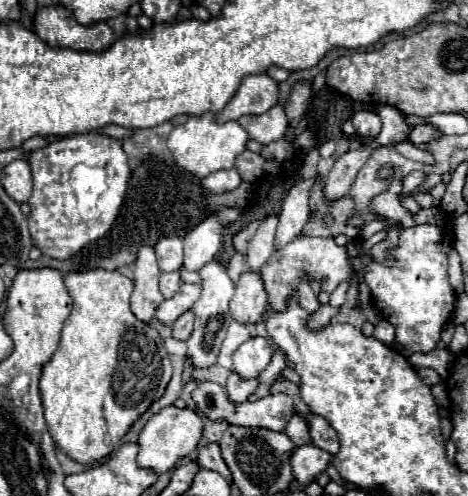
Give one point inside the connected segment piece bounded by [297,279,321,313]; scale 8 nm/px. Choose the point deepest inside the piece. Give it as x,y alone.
307,299

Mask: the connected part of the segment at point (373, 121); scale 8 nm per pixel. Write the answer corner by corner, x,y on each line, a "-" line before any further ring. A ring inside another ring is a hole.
357,111
351,121
353,121
357,135
361,135
361,137
375,137
381,131
381,119
379,119
379,115
375,115
371,111

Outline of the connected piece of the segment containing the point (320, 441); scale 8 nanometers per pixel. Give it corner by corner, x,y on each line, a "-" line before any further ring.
309,415
307,417
307,425
309,425
309,433
311,433
311,443
325,449
327,453
335,455
339,451
339,439
335,429
331,429
331,425
319,417
319,415

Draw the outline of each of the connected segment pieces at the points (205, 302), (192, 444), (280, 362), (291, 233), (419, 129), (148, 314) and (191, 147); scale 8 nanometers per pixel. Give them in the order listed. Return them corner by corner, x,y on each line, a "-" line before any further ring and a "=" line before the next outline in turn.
209,261
201,271
201,287
203,293
197,299
197,303
193,305
193,313
195,313
195,329
191,333
191,337
187,339
187,357
191,359
195,369
207,369
213,367
217,363
217,355
229,325
229,301
233,297
233,281
227,275
227,269
223,265
219,265
219,261
=
173,405
161,409
145,423
145,427
139,433
139,439
137,439
137,445
139,445
137,463
139,463
139,467
151,469
157,475
171,471
179,459
183,459
185,455
189,455
197,447
197,443
201,439
201,431
203,431
203,421
195,411
191,411
187,407
177,409
=
279,351
273,353
273,359
271,359
269,367
257,377
257,381
259,381
259,387
257,387
257,391
255,391
257,397
265,397
265,395
271,393
271,387
273,387
273,383
277,381
277,377
281,375
283,367
285,367
285,357
283,357
=
317,177
303,179
287,191
287,195
283,199
283,209
279,213
279,225
277,225
277,235
275,235
277,249
281,249
283,245
287,245
289,241
293,241
295,237
301,235
301,229
309,219
309,207
307,207
309,191
315,181
317,181
=
411,125
409,129
409,141
415,145
423,145
431,137
437,137
437,135
441,135
441,131
433,125
=
149,245
139,247
135,261
135,291
131,295
131,311
145,323
151,323
155,317
157,305
163,301
159,293
159,265
155,257
155,249
=
207,111
203,115
191,115
185,123
177,125
171,135
167,137
167,147
175,157
175,163
189,171
191,175
203,179
215,171
221,169
233,169
235,157
245,151
249,135
247,131
237,123
237,121
227,121
227,123
217,123
215,117

